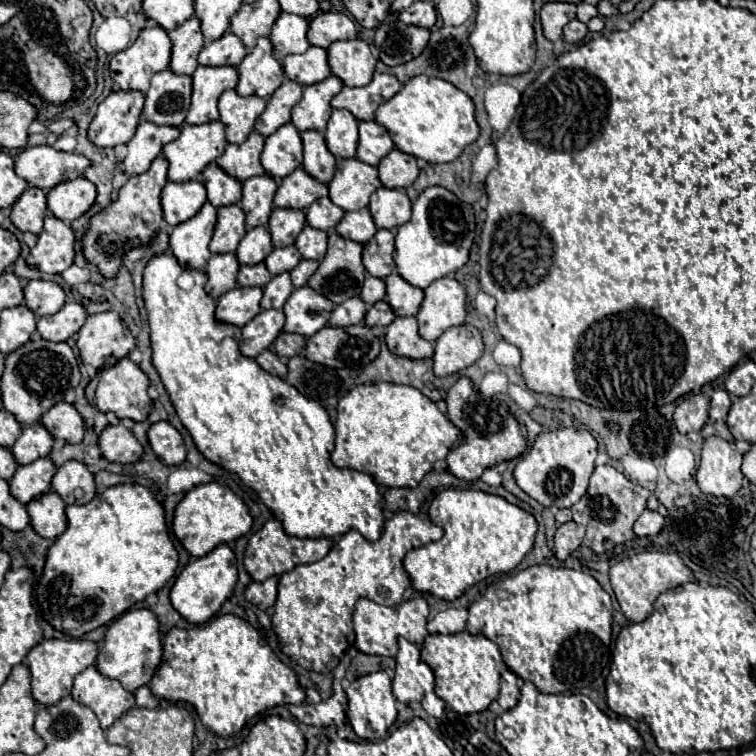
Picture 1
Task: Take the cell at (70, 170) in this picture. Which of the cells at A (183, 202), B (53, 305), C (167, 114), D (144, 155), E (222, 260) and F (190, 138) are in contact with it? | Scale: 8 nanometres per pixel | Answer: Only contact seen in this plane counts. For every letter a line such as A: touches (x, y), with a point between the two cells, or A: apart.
A: apart
B: apart
C: apart
D: apart
E: apart
F: apart

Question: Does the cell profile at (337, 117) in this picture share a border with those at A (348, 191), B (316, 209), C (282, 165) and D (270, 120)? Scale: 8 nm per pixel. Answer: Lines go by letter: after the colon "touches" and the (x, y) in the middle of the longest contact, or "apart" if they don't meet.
A: touches (345, 157)
B: apart
C: apart
D: apart

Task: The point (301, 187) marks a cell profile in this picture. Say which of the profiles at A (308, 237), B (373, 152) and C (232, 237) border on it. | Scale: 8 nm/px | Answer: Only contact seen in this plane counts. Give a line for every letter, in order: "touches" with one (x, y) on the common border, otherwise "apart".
A: apart
B: apart
C: apart

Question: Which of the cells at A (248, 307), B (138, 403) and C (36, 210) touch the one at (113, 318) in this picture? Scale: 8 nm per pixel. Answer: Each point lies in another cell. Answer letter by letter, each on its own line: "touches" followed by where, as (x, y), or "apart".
A: apart
B: touches (114, 364)
C: apart

